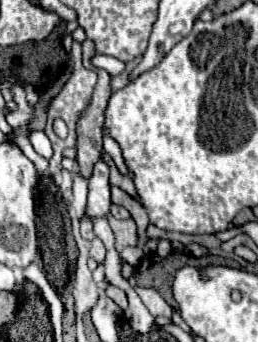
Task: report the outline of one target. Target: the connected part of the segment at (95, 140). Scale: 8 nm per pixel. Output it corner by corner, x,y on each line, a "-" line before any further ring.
103,69
97,71
99,81
95,85
91,103
77,121
77,163
79,171
85,177
91,177
91,169
97,161
101,161
101,149
103,149
103,137
101,137
101,121
103,111
107,107
107,101
111,97
111,75

